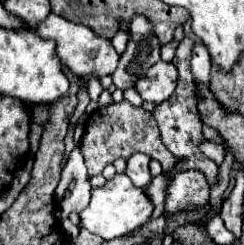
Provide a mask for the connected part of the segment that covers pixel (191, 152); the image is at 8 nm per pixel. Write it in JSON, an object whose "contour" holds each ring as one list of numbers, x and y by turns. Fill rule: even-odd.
{"contour":[[183,38,181,44,177,46,177,52,175,52,175,58,173,58,173,64,177,66,179,70,179,76,177,76,177,88,173,92,173,96,161,104,155,106,153,110,153,116,159,124,159,130,161,130,161,140,163,144,177,156,177,166,173,172,181,172,181,170,198,170,202,172,209,184,215,186,219,182,219,166,209,160,204,154,201,154,199,150,199,144,205,140,203,138,203,122,201,122,201,116,197,112,197,96,195,96,195,86,193,86,193,74,191,74,191,50,193,50,193,40,191,38]]}

